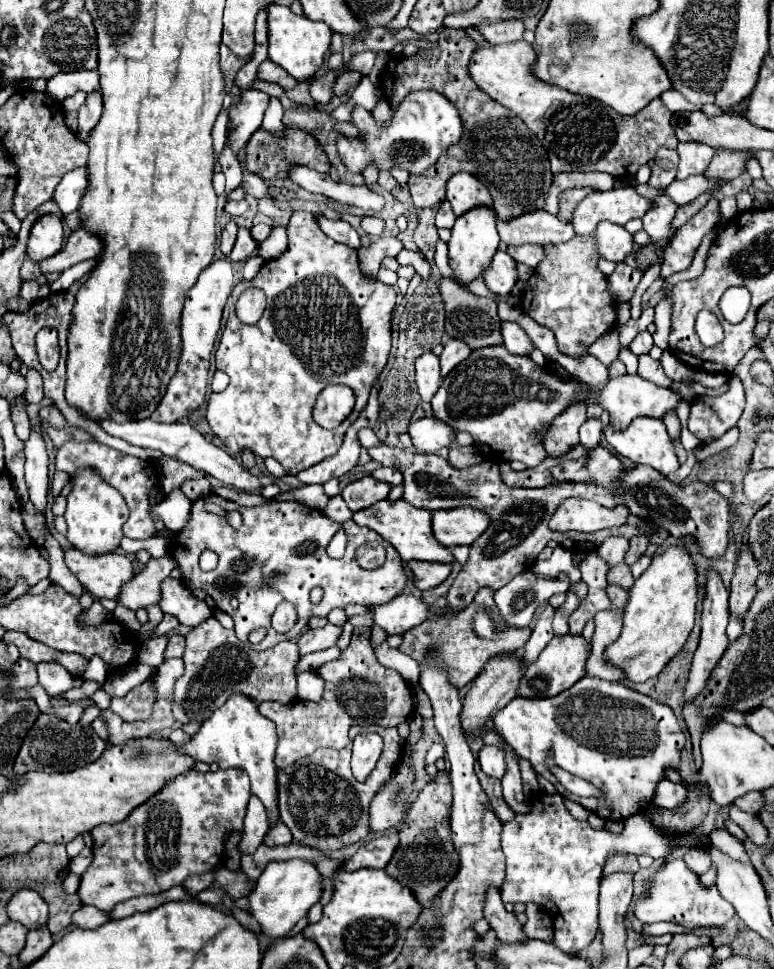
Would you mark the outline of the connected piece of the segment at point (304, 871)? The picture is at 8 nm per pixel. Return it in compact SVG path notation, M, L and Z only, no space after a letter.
M304 859L270 861L248 895L250 901L248 913L260 923L260 929L266 937L280 939L288 935L302 917L306 917L308 909L314 903L318 903L320 893L322 893L322 879L310 861Z

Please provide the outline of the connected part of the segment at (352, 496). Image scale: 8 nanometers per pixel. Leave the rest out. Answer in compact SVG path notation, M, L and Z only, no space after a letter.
M370 475L348 483L342 489L342 499L346 501L348 509L354 513L358 509L366 509L370 505L374 505L376 501L386 499L390 493L390 487L386 483L380 483L376 479L372 479Z

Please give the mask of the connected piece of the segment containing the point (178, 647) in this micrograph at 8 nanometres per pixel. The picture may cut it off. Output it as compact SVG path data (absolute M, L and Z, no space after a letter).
M170 635L168 645L164 651L164 659L182 657L184 655L184 635Z

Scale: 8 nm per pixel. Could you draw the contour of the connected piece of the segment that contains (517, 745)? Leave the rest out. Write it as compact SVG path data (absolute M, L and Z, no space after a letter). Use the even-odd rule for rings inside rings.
M582 677L576 685L572 685L572 689L566 689L564 693L550 697L550 699L516 697L504 709L500 709L492 721L494 721L496 731L516 749L516 753L528 759L534 771L544 775L562 793L562 797L574 803L580 803L582 807L586 807L588 811L596 813L598 817L606 821L620 821L646 809L654 799L656 785L662 779L666 779L666 769L678 771L680 753L686 743L686 737L678 725L678 717L672 713L672 709L668 709L668 705L660 705L654 699L638 691L632 691L620 683L610 683L610 681L602 681L596 677ZM550 747L554 747L554 759L546 757L546 751ZM550 763L596 785L604 793L604 797L582 799L582 797L568 793L566 789L560 787L556 777L550 773Z

